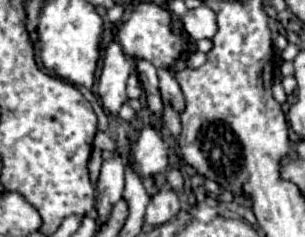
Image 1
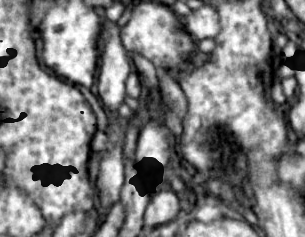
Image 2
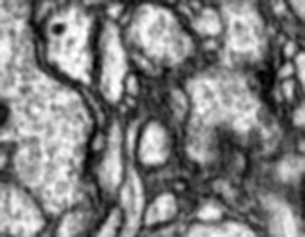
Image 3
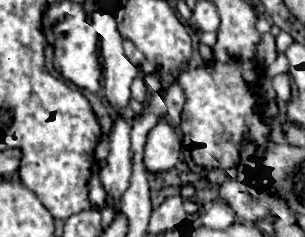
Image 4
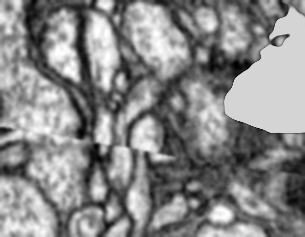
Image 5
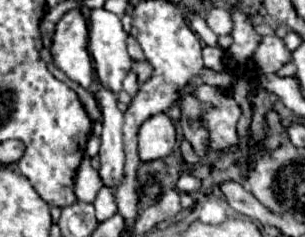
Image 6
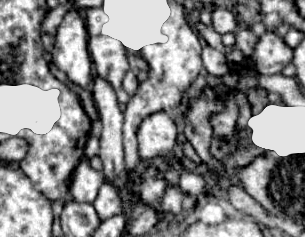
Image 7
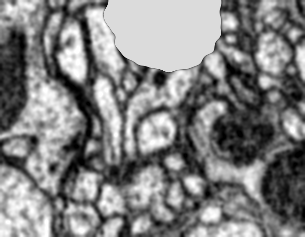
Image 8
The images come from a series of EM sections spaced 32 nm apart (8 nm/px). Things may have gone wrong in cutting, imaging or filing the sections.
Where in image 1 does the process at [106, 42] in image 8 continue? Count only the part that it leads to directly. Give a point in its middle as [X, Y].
[112, 82]

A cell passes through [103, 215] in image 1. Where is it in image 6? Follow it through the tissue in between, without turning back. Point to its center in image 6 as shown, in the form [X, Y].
[112, 156]

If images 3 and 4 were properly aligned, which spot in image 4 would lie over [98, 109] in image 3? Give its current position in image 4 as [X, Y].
[105, 115]

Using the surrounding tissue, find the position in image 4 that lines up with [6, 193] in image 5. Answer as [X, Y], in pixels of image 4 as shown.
[4, 197]

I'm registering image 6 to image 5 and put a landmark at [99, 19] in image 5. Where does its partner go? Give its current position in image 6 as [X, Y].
[108, 21]

